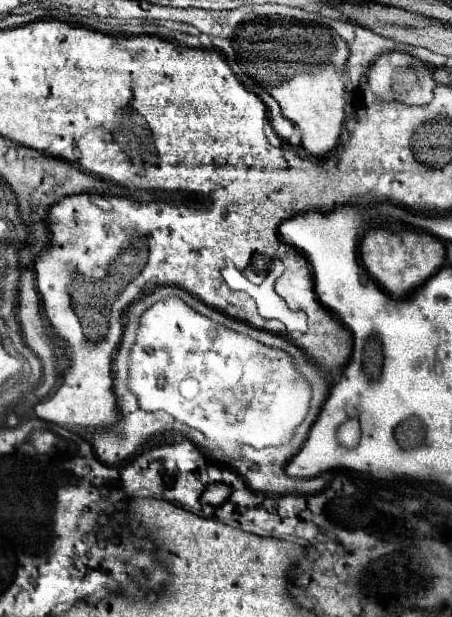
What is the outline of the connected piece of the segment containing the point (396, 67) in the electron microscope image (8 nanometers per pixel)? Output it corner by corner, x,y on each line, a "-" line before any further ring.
387,51
383,57
379,57
371,67
369,67
369,87
377,99
383,101
403,101
407,105
425,105
433,99
433,89
435,89
435,79
433,79
433,67
425,65
417,57
401,51

